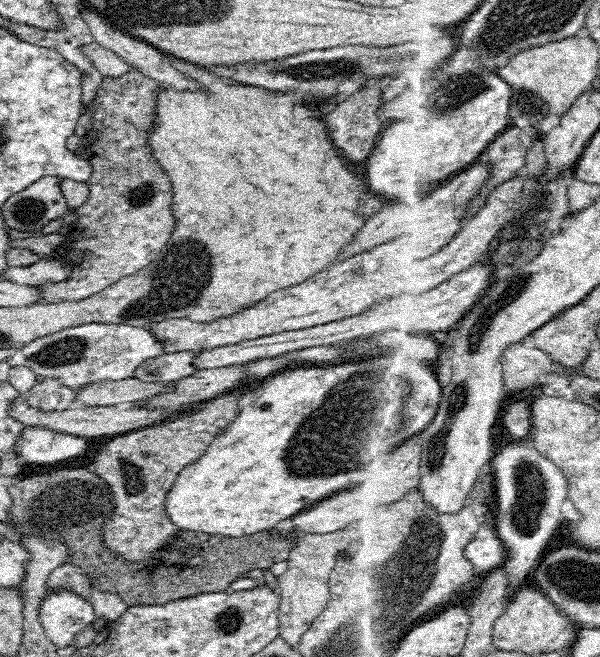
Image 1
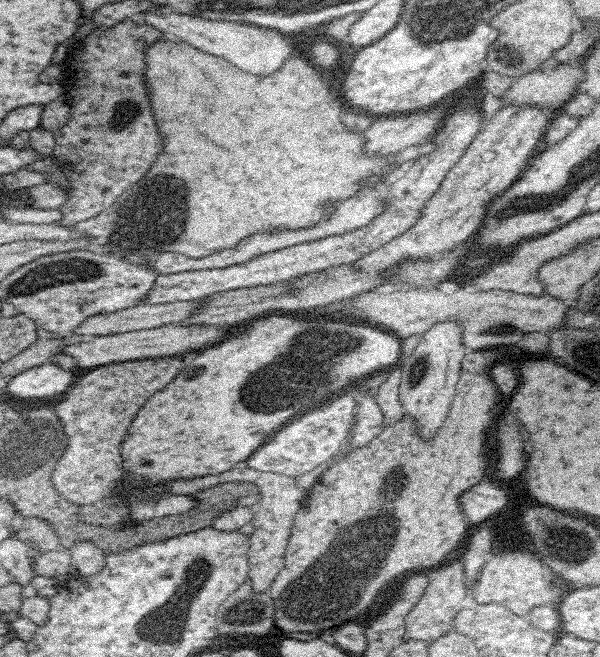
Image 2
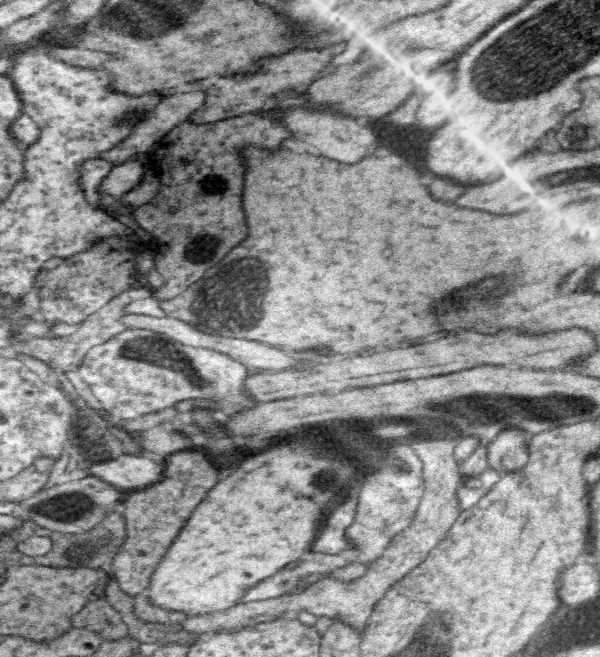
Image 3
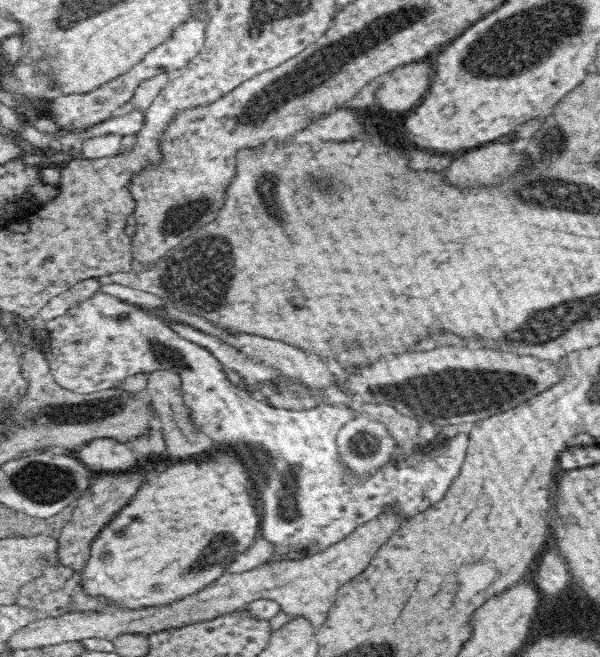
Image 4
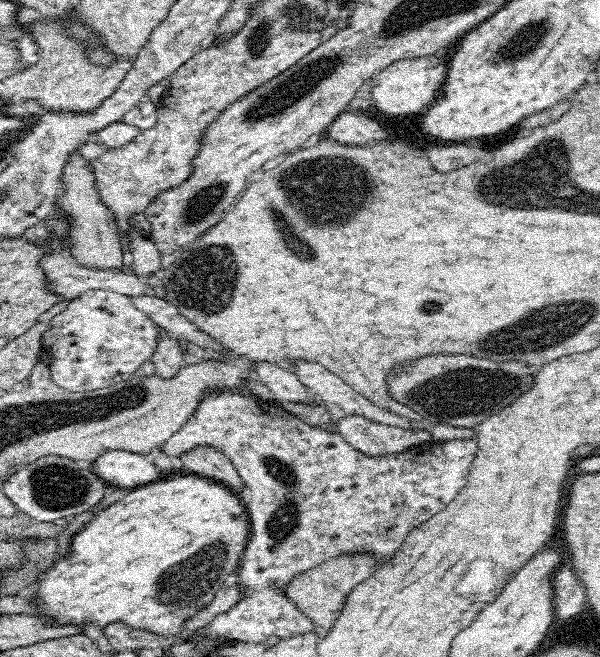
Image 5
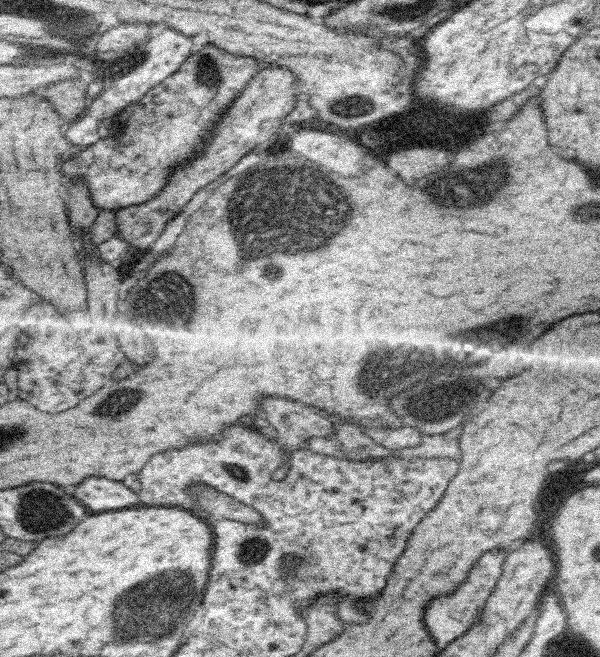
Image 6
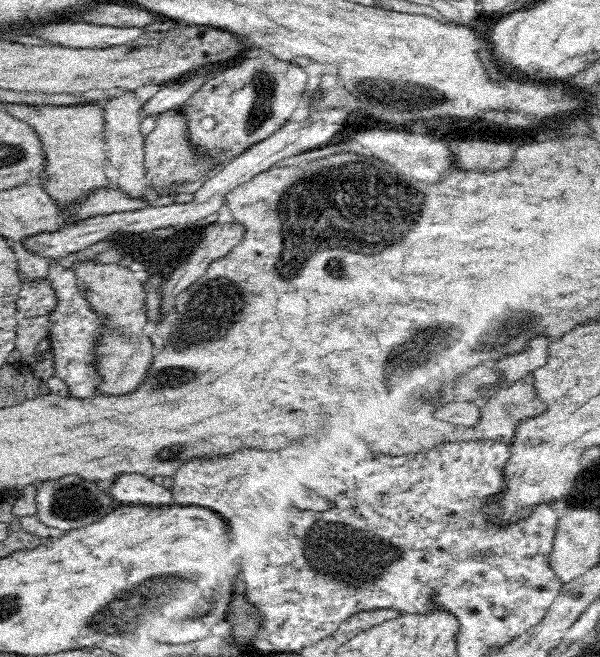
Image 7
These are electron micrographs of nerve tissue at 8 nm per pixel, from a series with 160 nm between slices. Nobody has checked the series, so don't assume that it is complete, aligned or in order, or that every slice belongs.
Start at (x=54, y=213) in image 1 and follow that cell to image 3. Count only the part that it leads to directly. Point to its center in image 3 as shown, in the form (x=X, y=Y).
(x=127, y=175)

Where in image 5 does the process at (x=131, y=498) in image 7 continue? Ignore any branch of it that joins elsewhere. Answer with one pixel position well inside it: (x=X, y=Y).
(x=123, y=469)

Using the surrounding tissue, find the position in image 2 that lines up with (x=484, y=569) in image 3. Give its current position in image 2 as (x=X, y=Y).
(x=411, y=489)

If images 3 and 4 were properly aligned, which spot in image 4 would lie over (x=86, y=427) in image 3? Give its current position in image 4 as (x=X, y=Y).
(x=45, y=401)

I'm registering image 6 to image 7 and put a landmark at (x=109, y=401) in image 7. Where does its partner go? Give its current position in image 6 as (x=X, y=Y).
(x=81, y=416)

